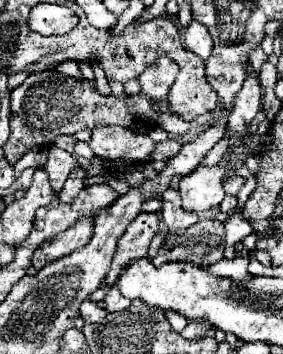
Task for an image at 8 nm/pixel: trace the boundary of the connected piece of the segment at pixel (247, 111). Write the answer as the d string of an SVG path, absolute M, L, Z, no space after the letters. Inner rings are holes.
M248 66L248 80L244 82L242 90L238 92L232 112L230 112L230 120L228 120L230 134L238 134L240 138L248 136L248 126L260 110L260 96L262 96L260 82L258 82L256 74L252 72L252 68Z

